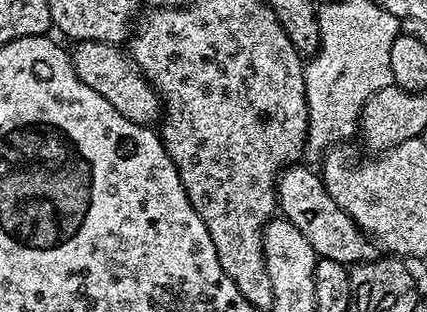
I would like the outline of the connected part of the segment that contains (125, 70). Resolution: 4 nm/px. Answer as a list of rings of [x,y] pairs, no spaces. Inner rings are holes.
[[[109,42],[74,43],[70,51],[71,67],[85,84],[89,84],[89,88],[93,88],[93,92],[97,92],[97,96],[105,96],[105,100],[109,100],[109,104],[113,104],[113,108],[125,116],[125,120],[151,126],[154,118],[156,121],[161,114],[159,95],[147,83],[147,77],[140,72],[138,66],[119,49],[118,45]]]

